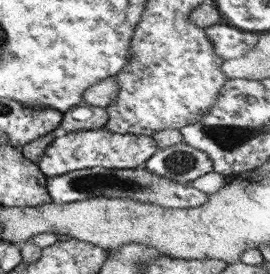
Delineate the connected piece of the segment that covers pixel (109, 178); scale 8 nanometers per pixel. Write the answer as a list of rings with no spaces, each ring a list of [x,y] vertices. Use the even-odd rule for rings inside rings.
[[[93,167],[74,170],[55,177],[46,177],[45,184],[52,203],[76,202],[85,198],[129,198],[133,201],[157,204],[164,208],[196,207],[204,204],[207,194],[162,176],[148,173],[141,167],[134,169],[104,169]]]

